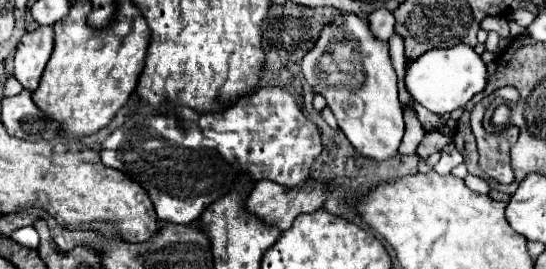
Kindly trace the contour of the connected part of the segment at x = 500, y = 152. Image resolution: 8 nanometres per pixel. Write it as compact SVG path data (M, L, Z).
M482 99L470 115L471 129L476 135L476 143L479 152L479 166L486 171L492 179L498 183L512 183L514 171L510 167L510 147L518 139L518 127L506 125L500 133L486 133L482 124L484 111L488 109L490 99Z

